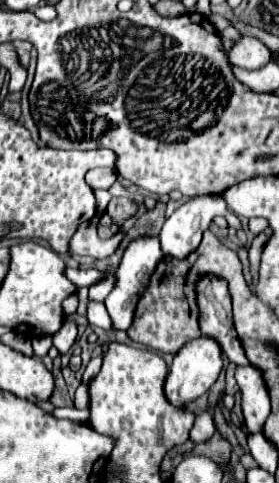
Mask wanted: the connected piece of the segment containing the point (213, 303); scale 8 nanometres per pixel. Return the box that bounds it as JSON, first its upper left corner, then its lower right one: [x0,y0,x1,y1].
[196,277,248,365]

